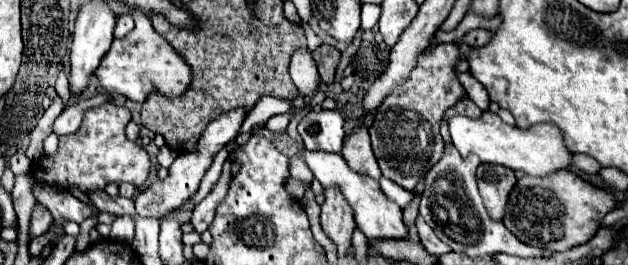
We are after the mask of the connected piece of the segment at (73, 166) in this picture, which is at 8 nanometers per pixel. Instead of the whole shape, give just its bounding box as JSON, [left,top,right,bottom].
[29,102,149,192]

